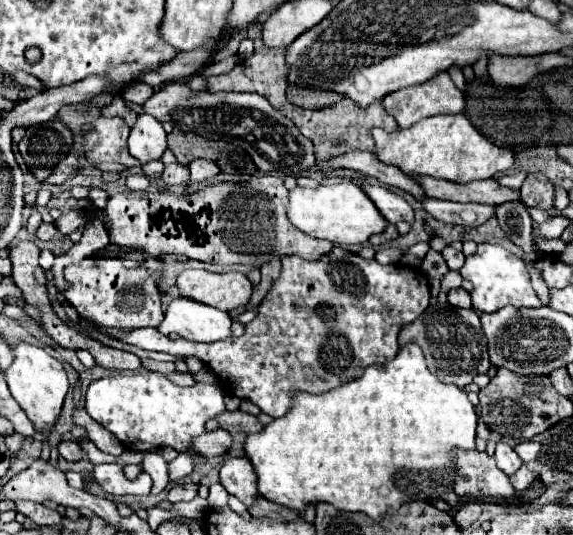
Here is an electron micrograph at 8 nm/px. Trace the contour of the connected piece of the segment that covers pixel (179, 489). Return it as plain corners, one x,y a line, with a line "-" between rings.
187,483
187,485
175,485
171,491
169,491
169,501
175,503
175,501
191,501
195,495
197,495
197,487
195,483

